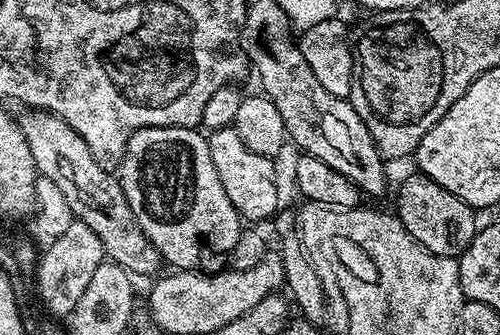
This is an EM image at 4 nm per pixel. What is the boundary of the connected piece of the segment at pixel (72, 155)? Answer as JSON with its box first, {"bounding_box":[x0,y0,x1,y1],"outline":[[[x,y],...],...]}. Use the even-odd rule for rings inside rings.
{"bounding_box":[17,109,164,276],"outline":[[[26,109],[23,112],[17,116],[18,127],[24,133],[24,141],[28,141],[28,149],[32,149],[35,169],[39,175],[53,181],[64,197],[68,197],[68,206],[72,208],[75,220],[88,225],[88,229],[100,237],[105,258],[120,265],[131,276],[157,276],[158,266],[163,266],[164,260],[152,241],[148,241],[144,229],[140,229],[117,174],[100,166],[96,157],[92,157],[92,149],[84,145],[84,137],[51,111]]]}

